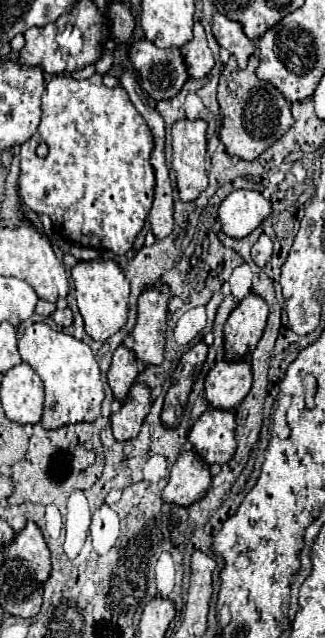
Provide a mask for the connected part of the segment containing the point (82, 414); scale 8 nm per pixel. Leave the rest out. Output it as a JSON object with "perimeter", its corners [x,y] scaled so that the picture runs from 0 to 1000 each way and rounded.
{"perimeter":[[[102,506],[77,516],[77,522],[58,531],[58,556],[77,569],[102,575],[102,582],[126,591],[138,607],[132,654],[120,660],[132,672],[157,676],[243,660],[280,663],[305,654],[323,616],[305,572],[274,541],[218,525],[157,516],[145,506]]]}

